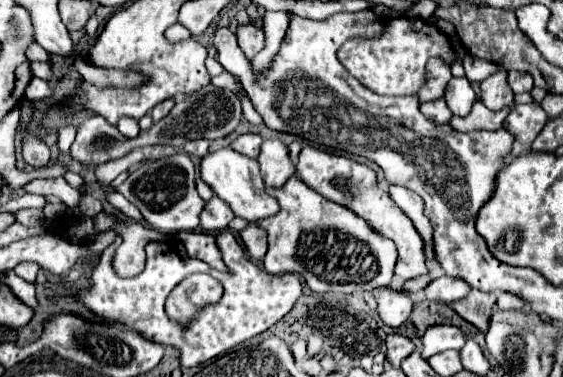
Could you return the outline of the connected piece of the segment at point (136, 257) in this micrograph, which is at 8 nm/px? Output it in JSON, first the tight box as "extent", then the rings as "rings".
{"extent":[94,211,166,277],"rings":[[[104,211],[94,217],[94,227],[96,227],[96,231],[112,229],[124,239],[124,243],[116,251],[114,269],[118,269],[118,273],[126,275],[126,277],[138,275],[138,271],[142,271],[144,247],[148,243],[162,241],[166,237],[164,233],[160,233],[152,227],[146,227],[140,221],[124,221],[124,219],[118,219],[116,215],[110,215]]]}

